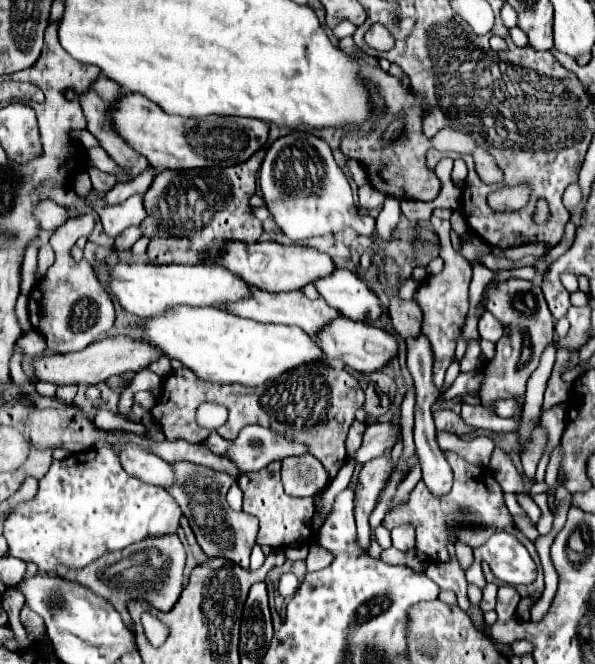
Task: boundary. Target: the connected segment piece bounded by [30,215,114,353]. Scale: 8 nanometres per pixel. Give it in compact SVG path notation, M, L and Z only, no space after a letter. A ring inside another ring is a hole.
M82 215L78 219L68 219L62 227L58 227L54 231L54 235L50 237L50 243L54 247L56 253L56 261L54 265L46 271L44 279L36 285L36 289L30 293L30 297L36 297L36 307L34 303L30 305L32 311L32 327L44 335L48 351L52 353L70 353L70 351L80 351L84 347L88 347L94 339L100 339L112 325L114 325L114 303L112 297L104 291L104 287L100 285L100 281L94 275L94 269L90 267L88 261L80 261L76 263L70 257L70 247L74 245L74 241L82 235L82 233L90 233L94 227L94 217L92 215Z

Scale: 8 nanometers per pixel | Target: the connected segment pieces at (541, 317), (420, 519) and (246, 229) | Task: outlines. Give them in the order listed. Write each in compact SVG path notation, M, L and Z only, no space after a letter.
M508 279L498 285L486 285L484 307L492 311L492 315L508 329L506 335L496 343L494 359L488 361L482 369L484 379L480 387L480 401L484 407L490 407L490 403L496 399L508 399L524 393L526 381L538 367L542 351L552 343L552 327L544 293L540 287L524 279Z
M444 451L446 461L454 471L454 487L446 495L434 495L422 481L410 491L408 501L398 505L388 517L382 521L386 529L394 529L400 525L412 525L416 531L416 549L428 557L432 563L446 563L448 555L448 539L460 539L468 547L476 549L486 543L496 531L514 531L512 517L506 509L504 513L504 493L494 479L494 475L484 475L486 469L480 465L468 463L454 451Z
M266 147L256 151L246 163L232 167L208 167L192 171L162 171L144 195L146 219L144 235L152 235L148 257L152 263L196 265L214 261L226 241L254 243L262 235L262 221L250 209L250 197L256 193L256 173L266 155Z

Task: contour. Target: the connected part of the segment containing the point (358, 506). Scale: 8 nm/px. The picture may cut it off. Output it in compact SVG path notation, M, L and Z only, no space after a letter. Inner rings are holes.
M388 449L378 459L364 463L358 475L354 515L356 515L356 527L358 527L358 543L360 547L364 547L364 551L368 549L370 535L372 535L372 529L368 525L368 515L372 513L390 471L392 471L392 465L390 465L390 449Z

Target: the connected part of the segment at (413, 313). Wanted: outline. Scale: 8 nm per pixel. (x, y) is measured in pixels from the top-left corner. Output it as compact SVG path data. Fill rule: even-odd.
M398 295L390 299L390 321L398 337L416 339L421 332L422 311L414 301L400 301Z

